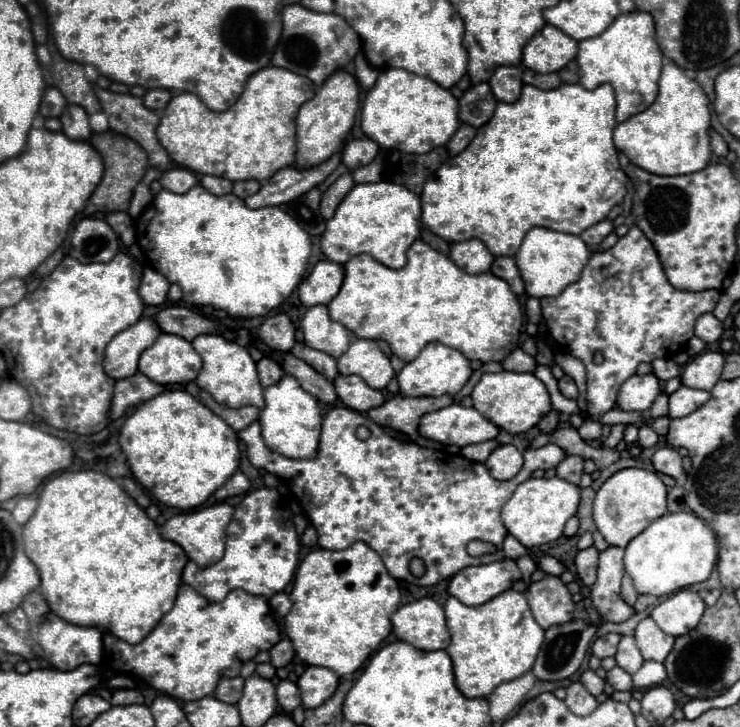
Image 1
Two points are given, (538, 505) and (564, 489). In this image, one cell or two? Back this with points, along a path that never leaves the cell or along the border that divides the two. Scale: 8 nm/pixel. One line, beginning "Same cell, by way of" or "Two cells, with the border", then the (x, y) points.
Same cell, by way of (538, 497)

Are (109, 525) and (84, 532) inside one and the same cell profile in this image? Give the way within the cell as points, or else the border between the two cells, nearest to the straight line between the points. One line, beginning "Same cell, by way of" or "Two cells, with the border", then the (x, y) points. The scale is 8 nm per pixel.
Same cell, by way of (96, 525)

